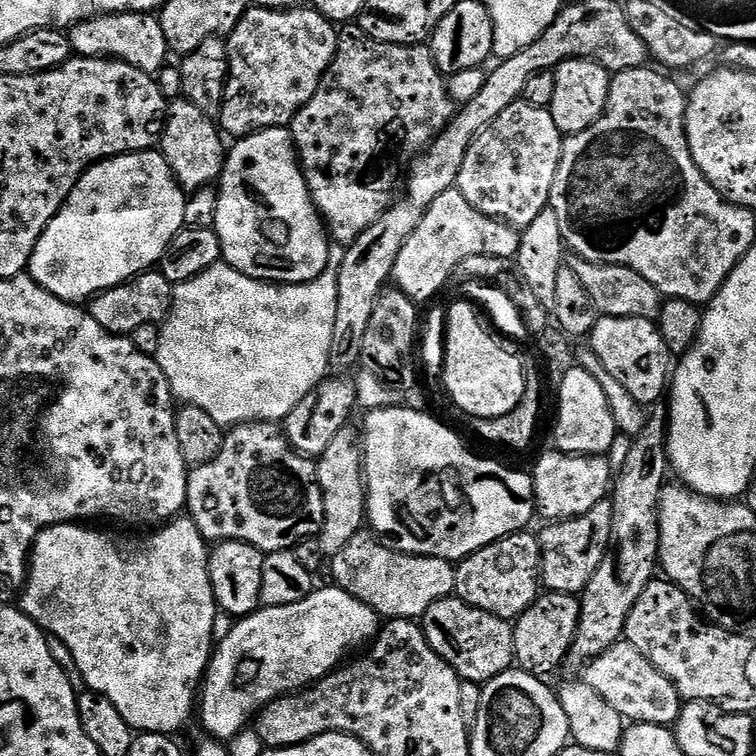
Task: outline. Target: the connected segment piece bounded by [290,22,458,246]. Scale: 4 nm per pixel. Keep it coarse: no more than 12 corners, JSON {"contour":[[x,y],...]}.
{"contour":[[356,22],[292,141],[347,246],[456,115],[431,47]]}

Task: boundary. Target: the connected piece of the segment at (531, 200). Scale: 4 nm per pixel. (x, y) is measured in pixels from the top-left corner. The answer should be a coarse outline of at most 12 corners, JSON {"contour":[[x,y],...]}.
{"contour":[[506,106],[456,187],[522,230],[549,207],[566,137],[551,111]]}

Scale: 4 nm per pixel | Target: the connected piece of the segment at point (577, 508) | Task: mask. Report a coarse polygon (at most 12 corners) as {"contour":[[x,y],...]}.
{"contour":[[551,451],[530,472],[539,515],[578,518],[609,495],[604,456]]}

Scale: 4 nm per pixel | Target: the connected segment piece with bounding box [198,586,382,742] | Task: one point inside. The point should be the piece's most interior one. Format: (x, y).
(273, 651)

